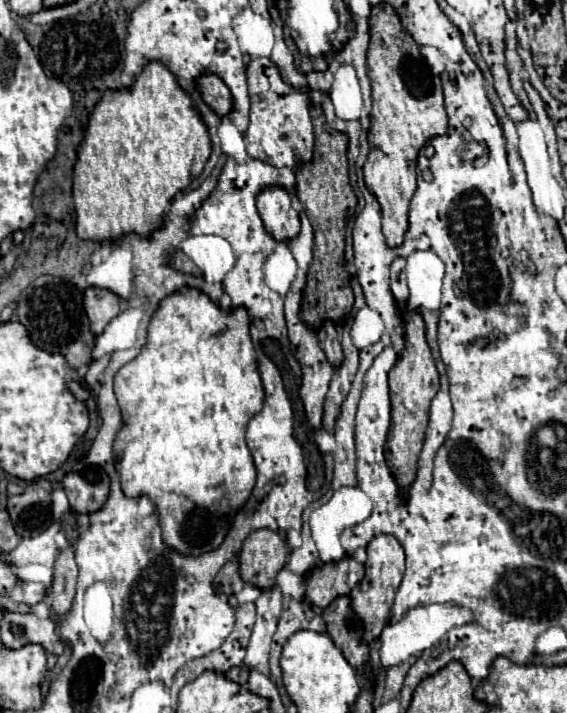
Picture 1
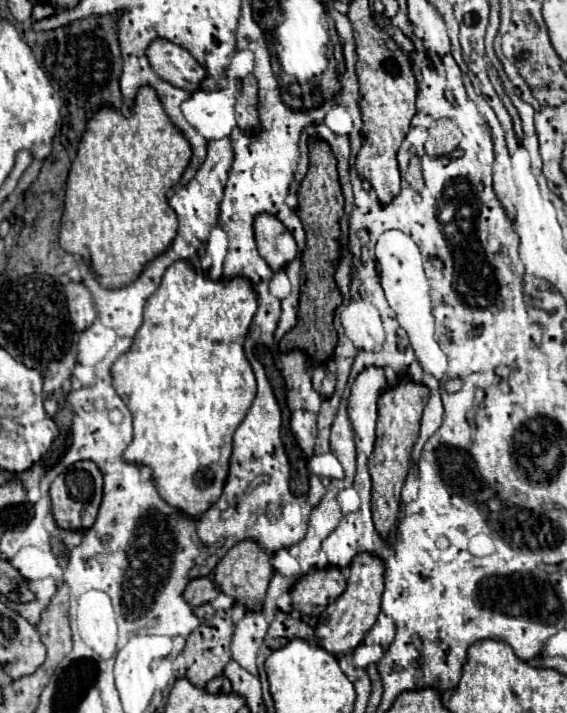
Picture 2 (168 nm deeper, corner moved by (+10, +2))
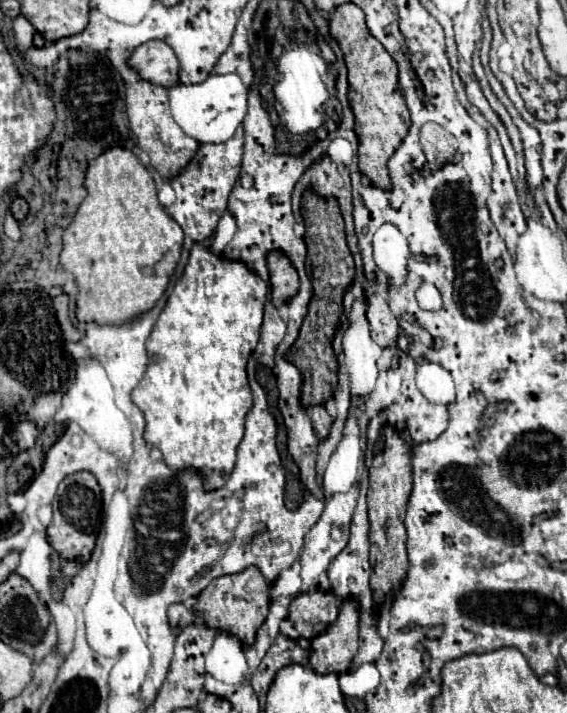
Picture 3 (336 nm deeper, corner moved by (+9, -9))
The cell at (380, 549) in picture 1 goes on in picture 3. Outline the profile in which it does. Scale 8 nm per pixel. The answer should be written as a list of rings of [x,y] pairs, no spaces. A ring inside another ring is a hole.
[[[349,599],[343,601],[339,609],[337,621],[325,631],[325,635],[317,635],[311,641],[309,665],[315,673],[345,673],[357,653],[357,635],[359,635],[359,605]]]

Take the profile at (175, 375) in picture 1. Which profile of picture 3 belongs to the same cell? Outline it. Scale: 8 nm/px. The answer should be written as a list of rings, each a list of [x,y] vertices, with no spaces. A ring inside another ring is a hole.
[[[195,243],[183,277],[161,311],[149,343],[149,367],[141,383],[133,389],[133,403],[145,413],[145,441],[159,447],[163,459],[173,469],[193,467],[205,477],[207,489],[223,487],[235,465],[235,451],[243,439],[245,415],[253,405],[253,395],[247,383],[247,359],[259,341],[263,321],[263,305],[267,283],[253,273],[243,261],[233,261],[215,255],[203,243]]]

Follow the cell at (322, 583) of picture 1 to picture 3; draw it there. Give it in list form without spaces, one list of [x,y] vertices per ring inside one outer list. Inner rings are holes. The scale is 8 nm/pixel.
[[[325,591],[299,593],[289,605],[289,621],[305,639],[313,639],[325,633],[327,627],[337,619],[337,613],[337,597]]]

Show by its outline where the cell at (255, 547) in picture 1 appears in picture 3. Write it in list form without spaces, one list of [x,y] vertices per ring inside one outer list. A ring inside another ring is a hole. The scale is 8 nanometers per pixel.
[[[247,567],[241,573],[223,575],[215,579],[205,591],[201,591],[201,595],[197,597],[197,603],[193,605],[193,611],[197,613],[197,617],[203,619],[207,627],[235,635],[245,647],[251,647],[255,641],[257,629],[267,617],[267,609],[269,609],[267,591],[269,591],[269,585],[261,575],[261,571],[257,567]]]

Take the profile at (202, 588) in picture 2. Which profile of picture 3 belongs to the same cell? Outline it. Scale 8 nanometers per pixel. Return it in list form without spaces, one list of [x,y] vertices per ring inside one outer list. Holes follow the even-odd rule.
[[[181,603],[171,605],[169,611],[167,611],[167,615],[169,615],[169,625],[171,625],[171,627],[179,627],[179,629],[183,629],[183,627],[187,627],[187,625],[193,625],[193,623],[195,623],[195,617],[197,617],[191,609],[187,609],[187,607],[181,605]]]

